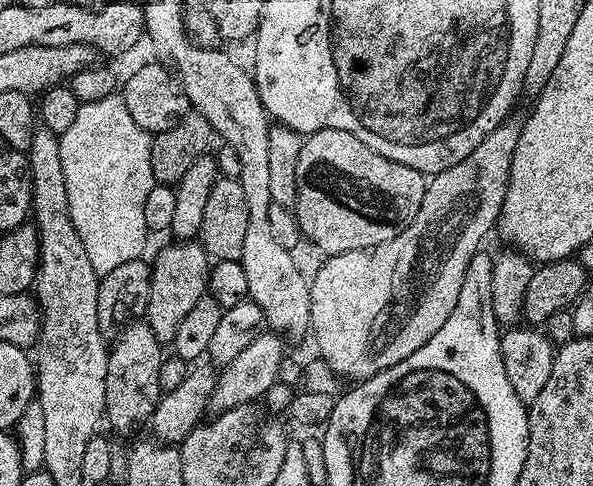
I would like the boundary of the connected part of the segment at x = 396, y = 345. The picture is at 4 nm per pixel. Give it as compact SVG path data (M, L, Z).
M508 117L499 123L497 129L493 129L489 137L485 137L469 157L465 157L465 161L457 161L457 165L441 174L430 176L417 217L404 231L397 233L393 241L322 260L324 263L315 279L313 275L310 280L309 331L312 336L315 334L318 358L327 362L338 376L344 380L351 379L347 381L373 377L397 365L397 361L405 361L409 353L417 353L417 349L421 349L421 345L425 345L425 341L429 341L429 337L449 321L449 313L453 313L453 305L457 305L457 296L461 293L461 281L465 281L465 269L469 269L469 261L475 252L484 246L485 240L479 231L490 236L499 221L509 185L513 149L517 149L523 128L523 119L515 118Z

